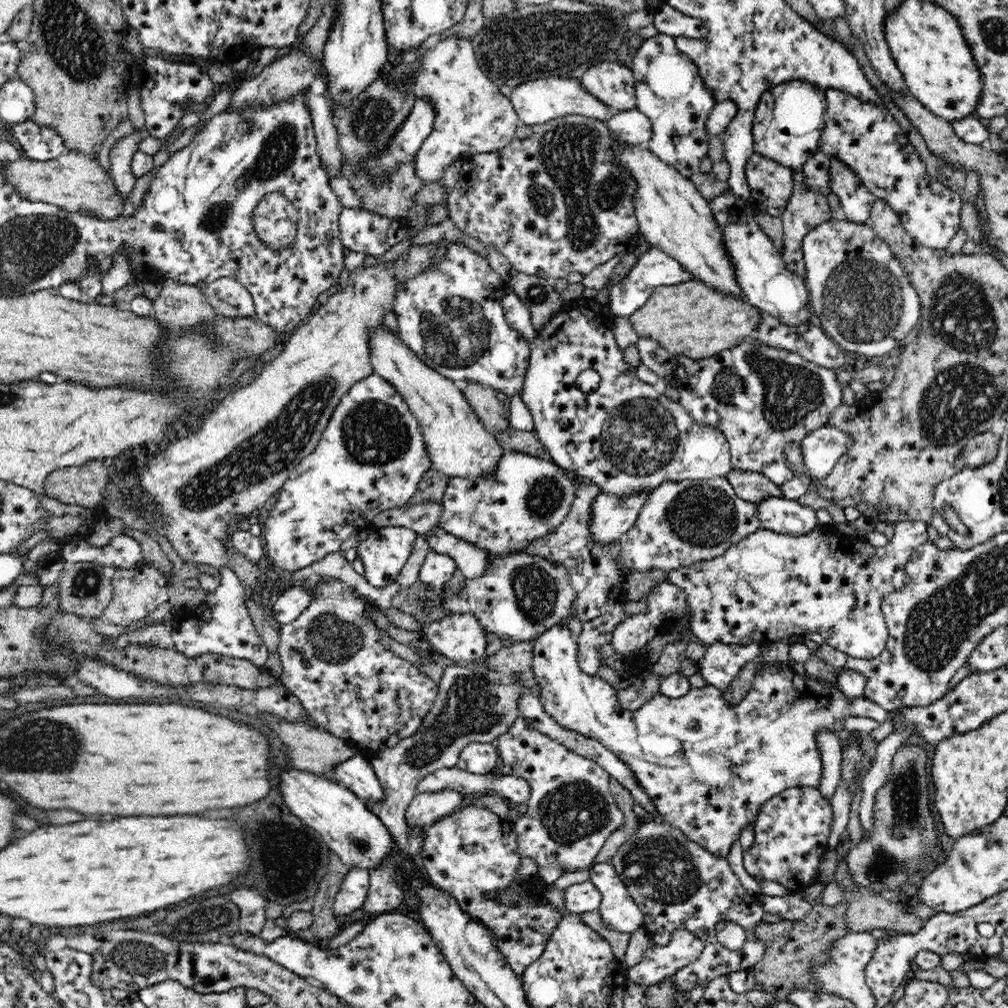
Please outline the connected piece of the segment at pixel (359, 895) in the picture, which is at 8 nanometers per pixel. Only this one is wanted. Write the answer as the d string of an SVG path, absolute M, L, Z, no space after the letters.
M352 868L344 878L340 891L335 896L333 907L335 915L353 915L362 910L369 892L369 870Z

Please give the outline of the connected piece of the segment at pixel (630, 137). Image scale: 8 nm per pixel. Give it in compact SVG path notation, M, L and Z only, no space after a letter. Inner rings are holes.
M637 108L618 112L607 124L616 139L625 143L644 146L652 136L652 121Z

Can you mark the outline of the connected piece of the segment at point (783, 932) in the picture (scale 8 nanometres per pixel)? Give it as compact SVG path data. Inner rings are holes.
M816 902L811 912L800 921L781 921L776 924L756 925L754 934L763 942L765 953L760 963L756 963L750 972L757 983L764 986L763 991L772 993L778 1000L788 1001L792 990L816 991L817 984L811 976L812 964L828 960L828 948L832 942L849 933L846 921L847 904L843 902L834 907L824 907Z

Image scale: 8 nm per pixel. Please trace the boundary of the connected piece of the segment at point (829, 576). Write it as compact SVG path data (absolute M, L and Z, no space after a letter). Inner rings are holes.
M919 520L898 521L895 535L883 547L874 547L861 538L842 533L834 525L816 525L809 533L792 536L758 529L733 544L720 556L690 564L665 574L668 582L687 594L689 632L700 644L715 643L766 648L793 634L818 632L825 644L852 658L874 659L886 645L889 630L882 614L882 600L890 592L904 587L904 568L921 544L928 542L928 523Z

